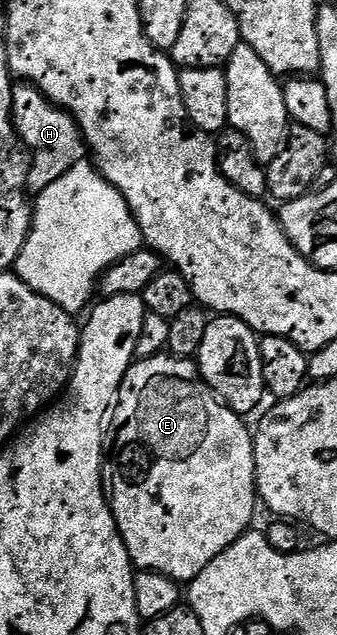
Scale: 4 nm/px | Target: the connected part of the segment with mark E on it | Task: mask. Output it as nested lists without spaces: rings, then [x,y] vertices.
[[[164,352],[156,354],[154,358],[139,358],[132,362],[127,369],[127,374],[119,386],[117,401],[113,407],[113,426],[115,430],[115,443],[110,443],[109,453],[103,463],[103,492],[107,496],[107,504],[111,508],[111,514],[115,517],[115,527],[123,537],[125,548],[131,557],[132,566],[139,570],[156,570],[180,584],[189,584],[225,548],[229,548],[240,538],[252,529],[254,502],[257,497],[255,489],[255,439],[252,431],[247,431],[247,426],[242,417],[235,411],[228,408],[227,403],[207,385],[206,380],[201,376],[198,365],[186,358],[174,357]]]

